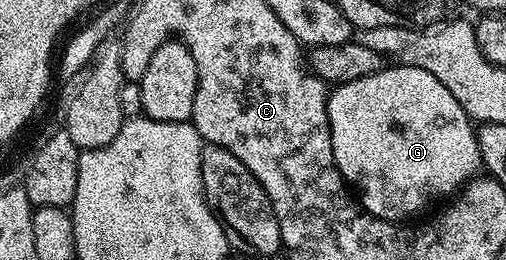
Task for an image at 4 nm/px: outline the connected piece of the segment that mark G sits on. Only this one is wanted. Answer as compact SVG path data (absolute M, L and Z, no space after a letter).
M390 64L372 76L335 85L329 91L326 107L335 166L352 187L358 203L372 216L386 222L410 220L429 202L461 191L482 166L478 136L471 118L464 108L460 108L456 96L452 96L452 92L432 76L432 72L424 72L424 68Z

